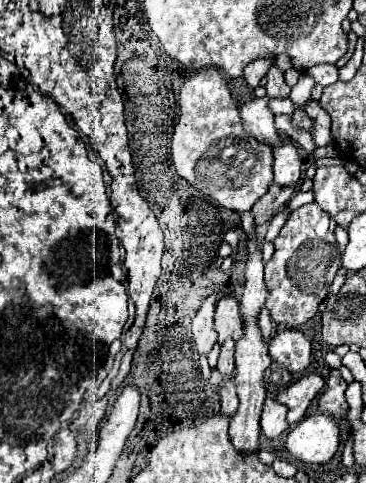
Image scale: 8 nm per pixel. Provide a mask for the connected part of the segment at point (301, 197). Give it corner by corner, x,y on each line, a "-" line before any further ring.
300,190
298,192
298,194
296,193
296,195
289,201
288,207
292,211
294,211
294,210
298,209
299,207
301,207
302,205
311,203
313,201
314,201
313,191
304,192
304,191

